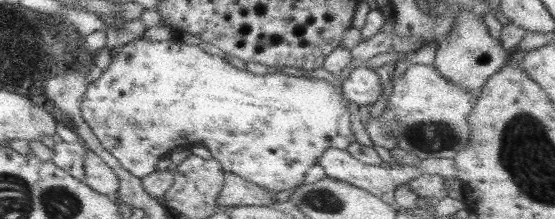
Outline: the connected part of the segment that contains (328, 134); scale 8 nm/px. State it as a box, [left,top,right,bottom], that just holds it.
[80,35,356,194]

